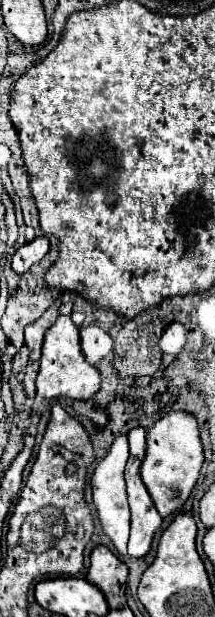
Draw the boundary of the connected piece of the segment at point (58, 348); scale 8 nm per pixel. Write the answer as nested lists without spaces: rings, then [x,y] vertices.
[[[60,315],[46,331],[36,387],[38,393],[72,393],[76,399],[90,399],[100,389],[100,371],[86,361],[80,347],[80,331],[70,315]]]

